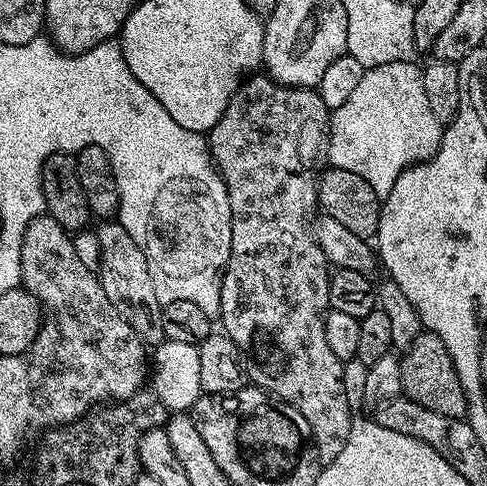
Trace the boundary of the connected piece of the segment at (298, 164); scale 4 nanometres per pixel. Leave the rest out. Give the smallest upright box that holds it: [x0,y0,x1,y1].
[207,73,352,464]

